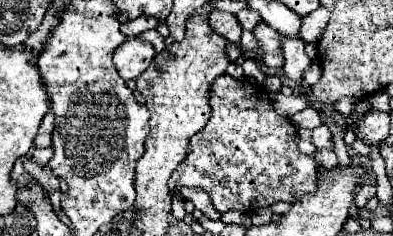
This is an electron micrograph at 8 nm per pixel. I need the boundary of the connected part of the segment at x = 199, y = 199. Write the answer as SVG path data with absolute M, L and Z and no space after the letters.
M193 187L193 189L181 189L179 193L181 193L183 199L191 201L205 217L209 217L209 219L219 219L217 209L211 205L211 199L209 199L209 195L207 195L203 189L197 189L197 187Z

